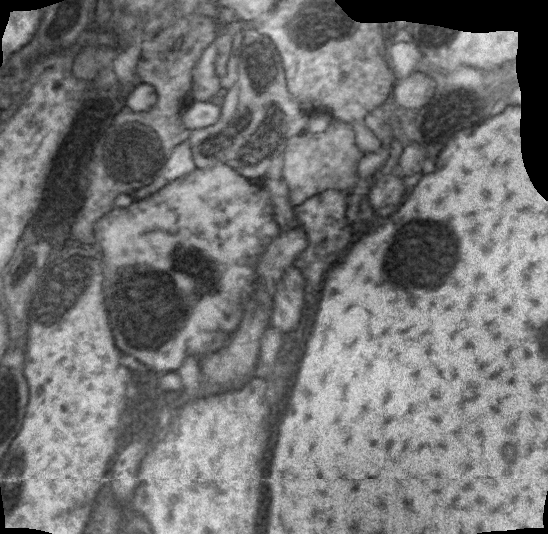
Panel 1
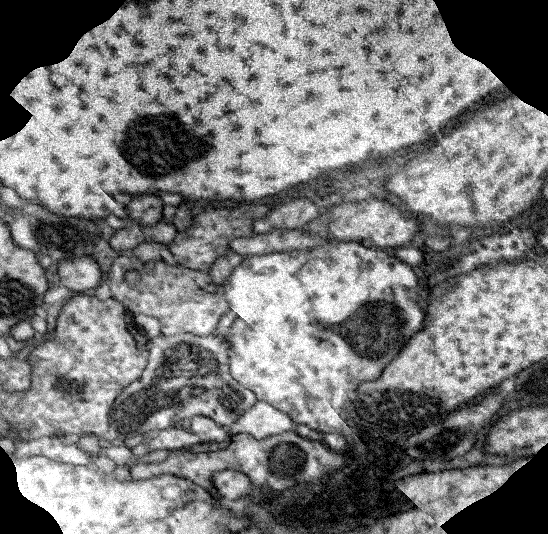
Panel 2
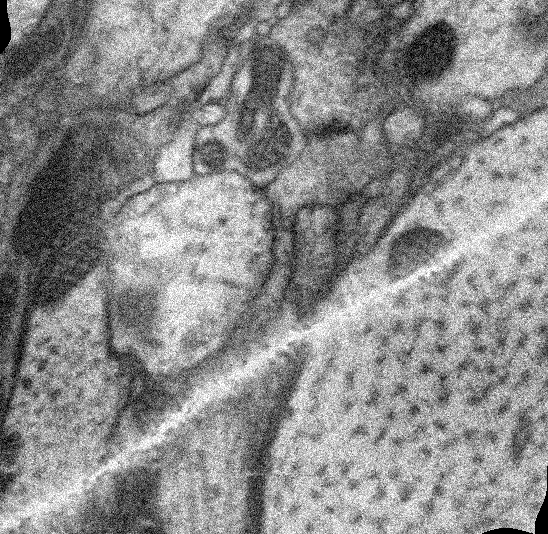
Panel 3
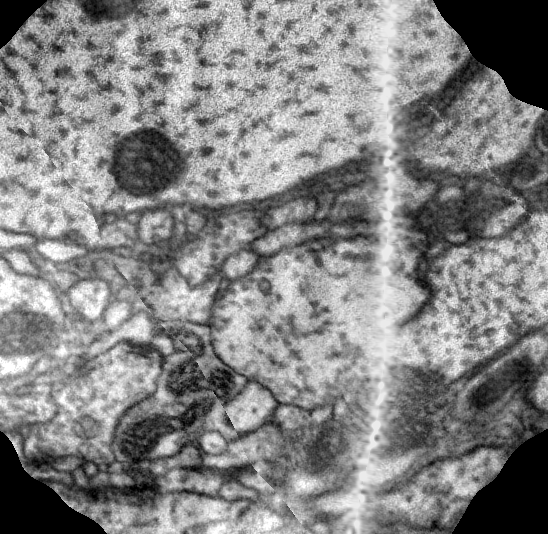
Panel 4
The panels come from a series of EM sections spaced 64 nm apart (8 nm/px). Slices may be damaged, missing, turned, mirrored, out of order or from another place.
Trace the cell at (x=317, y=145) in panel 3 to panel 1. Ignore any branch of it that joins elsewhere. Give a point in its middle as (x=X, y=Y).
(x=319, y=121)

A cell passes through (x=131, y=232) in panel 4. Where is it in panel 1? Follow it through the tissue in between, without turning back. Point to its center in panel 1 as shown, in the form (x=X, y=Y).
(x=414, y=157)

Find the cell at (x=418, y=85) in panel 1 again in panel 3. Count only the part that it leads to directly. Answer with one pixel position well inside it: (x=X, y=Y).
(x=403, y=128)

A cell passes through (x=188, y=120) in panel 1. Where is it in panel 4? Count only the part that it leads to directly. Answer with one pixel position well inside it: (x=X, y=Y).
(x=212, y=441)

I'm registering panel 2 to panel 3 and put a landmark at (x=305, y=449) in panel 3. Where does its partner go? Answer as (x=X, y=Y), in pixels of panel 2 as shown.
(x=389, y=115)

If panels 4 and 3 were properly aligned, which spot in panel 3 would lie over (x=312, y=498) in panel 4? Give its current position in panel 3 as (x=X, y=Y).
(x=67, y=137)

